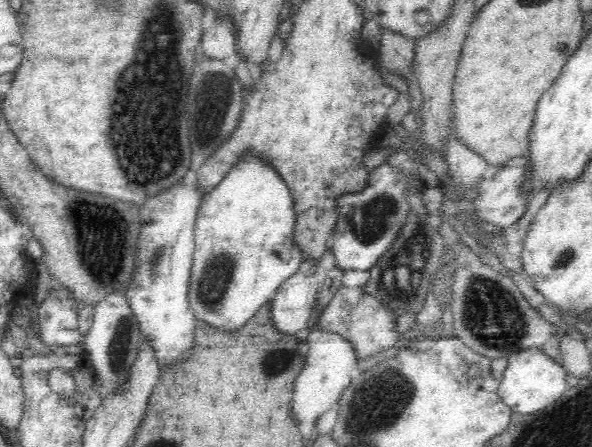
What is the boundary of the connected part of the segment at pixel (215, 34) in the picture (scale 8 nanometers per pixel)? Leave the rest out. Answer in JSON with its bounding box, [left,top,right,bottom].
[201,16,236,61]

